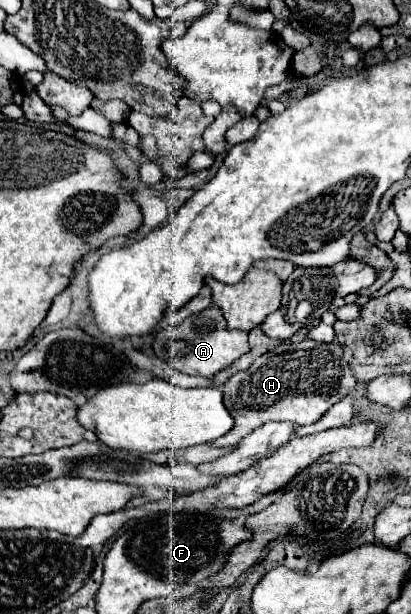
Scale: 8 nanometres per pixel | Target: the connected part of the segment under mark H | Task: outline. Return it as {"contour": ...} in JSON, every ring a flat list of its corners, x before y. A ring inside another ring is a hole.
{"contour":[[303,340,299,344,279,344,275,350,259,356,247,370,233,374,223,384,223,404,235,420,235,426,229,434,217,438,215,446,199,444,181,450,165,450,155,452,143,458,149,458,157,464,173,464,173,462,189,462,201,464,211,462,223,454,229,454,231,448,217,446,235,446,251,434,255,428,263,426,269,420,289,420,299,426,317,422,333,404,343,400,355,388,355,376,345,360,345,350,341,344]]}

